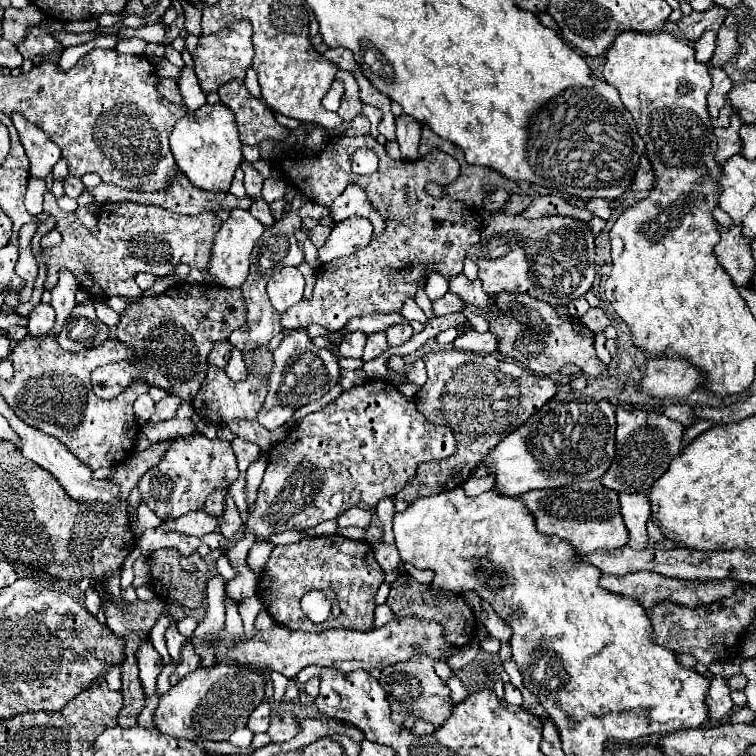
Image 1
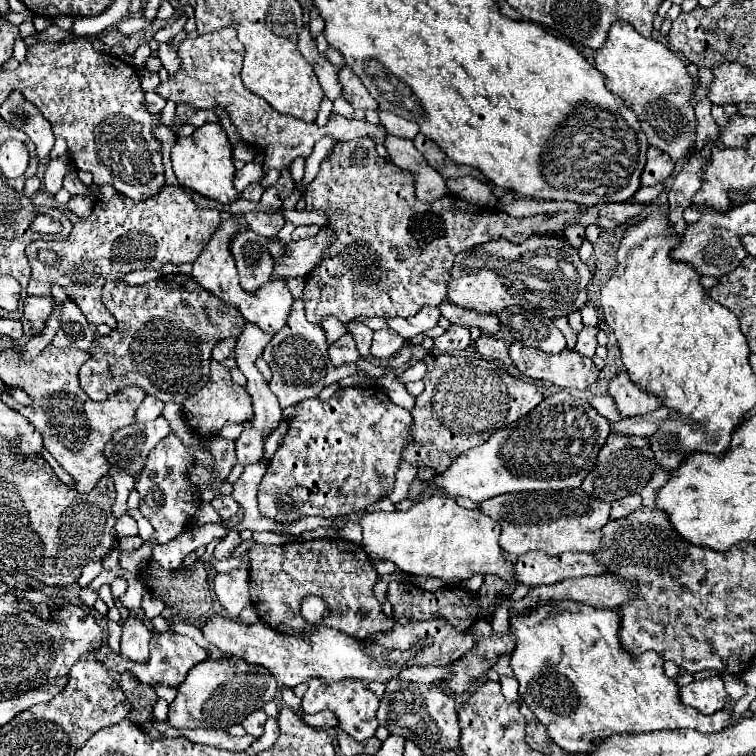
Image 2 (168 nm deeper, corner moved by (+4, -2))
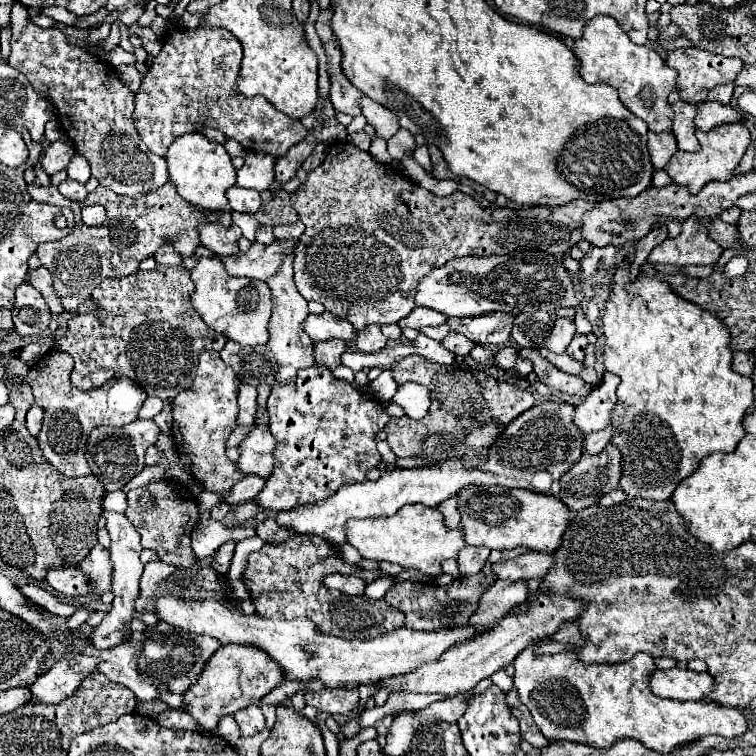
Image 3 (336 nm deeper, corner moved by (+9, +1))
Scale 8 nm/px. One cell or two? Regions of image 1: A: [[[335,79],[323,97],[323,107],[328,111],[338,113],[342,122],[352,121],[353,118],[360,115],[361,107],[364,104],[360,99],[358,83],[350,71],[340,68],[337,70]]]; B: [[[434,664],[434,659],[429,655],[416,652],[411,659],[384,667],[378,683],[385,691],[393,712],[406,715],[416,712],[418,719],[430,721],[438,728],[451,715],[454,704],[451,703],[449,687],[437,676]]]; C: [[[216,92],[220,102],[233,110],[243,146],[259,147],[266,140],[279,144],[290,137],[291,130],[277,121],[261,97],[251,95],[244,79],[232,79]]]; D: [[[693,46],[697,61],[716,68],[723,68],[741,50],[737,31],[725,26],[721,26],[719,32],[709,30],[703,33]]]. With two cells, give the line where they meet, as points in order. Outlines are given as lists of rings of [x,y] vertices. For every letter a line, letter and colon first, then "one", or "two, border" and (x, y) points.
A: two, border (336, 80), (338, 79), (342, 83), (344, 91), (338, 109), (335, 111)
B: one
C: one
D: two, border (717, 32), (714, 51), (708, 60), (709, 63)

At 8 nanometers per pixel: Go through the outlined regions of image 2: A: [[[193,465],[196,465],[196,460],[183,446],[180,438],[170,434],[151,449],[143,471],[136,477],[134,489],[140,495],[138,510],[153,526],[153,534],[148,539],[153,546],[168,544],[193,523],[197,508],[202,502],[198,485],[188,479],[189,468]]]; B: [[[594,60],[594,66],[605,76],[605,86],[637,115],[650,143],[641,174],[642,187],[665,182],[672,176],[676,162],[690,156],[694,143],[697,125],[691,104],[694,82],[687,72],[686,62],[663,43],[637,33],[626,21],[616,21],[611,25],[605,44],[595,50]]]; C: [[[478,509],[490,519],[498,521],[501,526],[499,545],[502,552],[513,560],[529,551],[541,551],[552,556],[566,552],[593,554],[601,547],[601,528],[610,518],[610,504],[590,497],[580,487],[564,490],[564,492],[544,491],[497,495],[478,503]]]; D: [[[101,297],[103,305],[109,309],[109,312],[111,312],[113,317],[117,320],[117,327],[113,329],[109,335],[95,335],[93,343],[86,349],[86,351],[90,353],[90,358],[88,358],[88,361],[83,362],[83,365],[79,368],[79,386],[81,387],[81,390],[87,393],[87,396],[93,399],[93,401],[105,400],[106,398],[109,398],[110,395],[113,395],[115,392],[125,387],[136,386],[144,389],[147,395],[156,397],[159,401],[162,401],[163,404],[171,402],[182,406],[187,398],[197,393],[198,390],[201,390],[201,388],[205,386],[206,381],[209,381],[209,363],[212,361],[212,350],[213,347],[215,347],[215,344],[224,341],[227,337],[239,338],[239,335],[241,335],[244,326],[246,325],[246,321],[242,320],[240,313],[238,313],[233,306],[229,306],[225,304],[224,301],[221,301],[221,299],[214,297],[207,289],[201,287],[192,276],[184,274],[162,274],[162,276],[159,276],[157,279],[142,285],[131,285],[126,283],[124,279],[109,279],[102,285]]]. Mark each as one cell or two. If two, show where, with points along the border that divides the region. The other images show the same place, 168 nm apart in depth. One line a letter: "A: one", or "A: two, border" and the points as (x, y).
A: one
B: two, border (650, 146), (656, 145), (661, 148), (675, 162)
C: one
D: one

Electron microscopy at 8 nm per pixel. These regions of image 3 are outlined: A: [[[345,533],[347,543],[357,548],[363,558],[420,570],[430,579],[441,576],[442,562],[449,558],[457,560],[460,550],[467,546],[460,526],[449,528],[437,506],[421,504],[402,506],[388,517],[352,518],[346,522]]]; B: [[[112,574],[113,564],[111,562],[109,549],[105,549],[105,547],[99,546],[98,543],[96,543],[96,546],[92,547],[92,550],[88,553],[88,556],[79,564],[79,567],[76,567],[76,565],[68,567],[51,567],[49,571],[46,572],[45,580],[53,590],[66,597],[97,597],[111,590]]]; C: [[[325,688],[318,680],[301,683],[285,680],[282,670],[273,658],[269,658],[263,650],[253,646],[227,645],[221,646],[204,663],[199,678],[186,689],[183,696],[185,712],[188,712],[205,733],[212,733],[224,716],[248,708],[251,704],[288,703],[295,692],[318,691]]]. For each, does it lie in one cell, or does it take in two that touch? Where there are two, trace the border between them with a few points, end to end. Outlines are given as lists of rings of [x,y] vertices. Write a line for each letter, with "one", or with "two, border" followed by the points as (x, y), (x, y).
A: one
B: two, border (79, 567), (86, 578), (91, 595)
C: two, border (284, 679), (260, 700), (261, 704)

